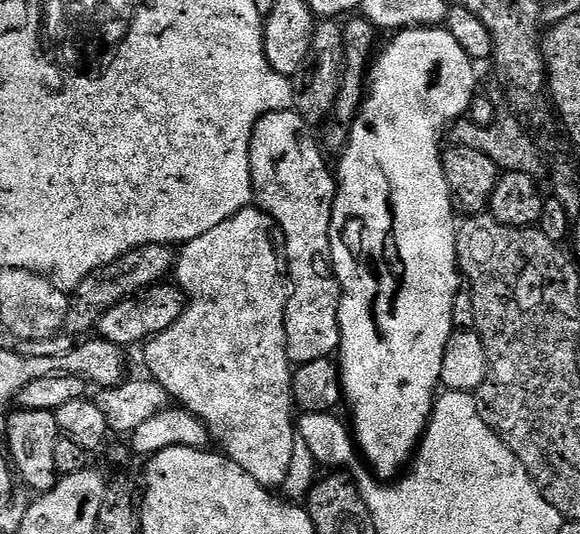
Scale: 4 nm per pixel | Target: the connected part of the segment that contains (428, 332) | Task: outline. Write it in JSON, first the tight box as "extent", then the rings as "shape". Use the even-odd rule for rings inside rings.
{"extent":[330,26,478,481],"shape":[[[443,26],[410,27],[407,30],[397,30],[391,37],[393,37],[393,39],[390,40],[384,48],[381,46],[378,54],[371,60],[370,70],[367,73],[367,86],[364,102],[361,105],[360,111],[356,115],[356,120],[353,122],[352,131],[349,133],[348,143],[344,147],[343,152],[338,159],[340,160],[340,171],[338,167],[338,190],[336,192],[336,200],[334,201],[334,209],[332,210],[332,228],[330,229],[332,270],[336,273],[336,280],[340,282],[340,289],[342,292],[340,296],[340,350],[338,352],[338,368],[340,372],[341,385],[343,387],[342,399],[346,405],[348,402],[348,407],[352,410],[352,421],[350,420],[350,427],[354,432],[355,444],[360,455],[366,460],[368,467],[370,467],[371,470],[384,481],[395,480],[397,476],[399,476],[401,472],[403,472],[405,468],[413,462],[416,449],[420,445],[420,440],[424,438],[424,433],[428,429],[428,422],[432,417],[432,411],[436,406],[438,392],[442,387],[440,379],[442,377],[443,358],[446,357],[447,343],[450,341],[454,332],[454,328],[452,326],[452,310],[454,309],[456,294],[460,291],[462,275],[458,270],[458,260],[456,258],[456,233],[458,230],[458,218],[456,219],[457,212],[454,210],[452,190],[448,188],[446,173],[444,172],[442,146],[440,147],[440,134],[442,134],[443,131],[445,134],[446,128],[453,121],[467,116],[468,107],[471,105],[473,97],[478,94],[478,87],[476,87],[476,71],[472,68],[475,67],[474,60],[472,60],[472,58],[470,58],[462,49],[462,45],[458,45],[458,41],[454,41],[454,37]]]}

